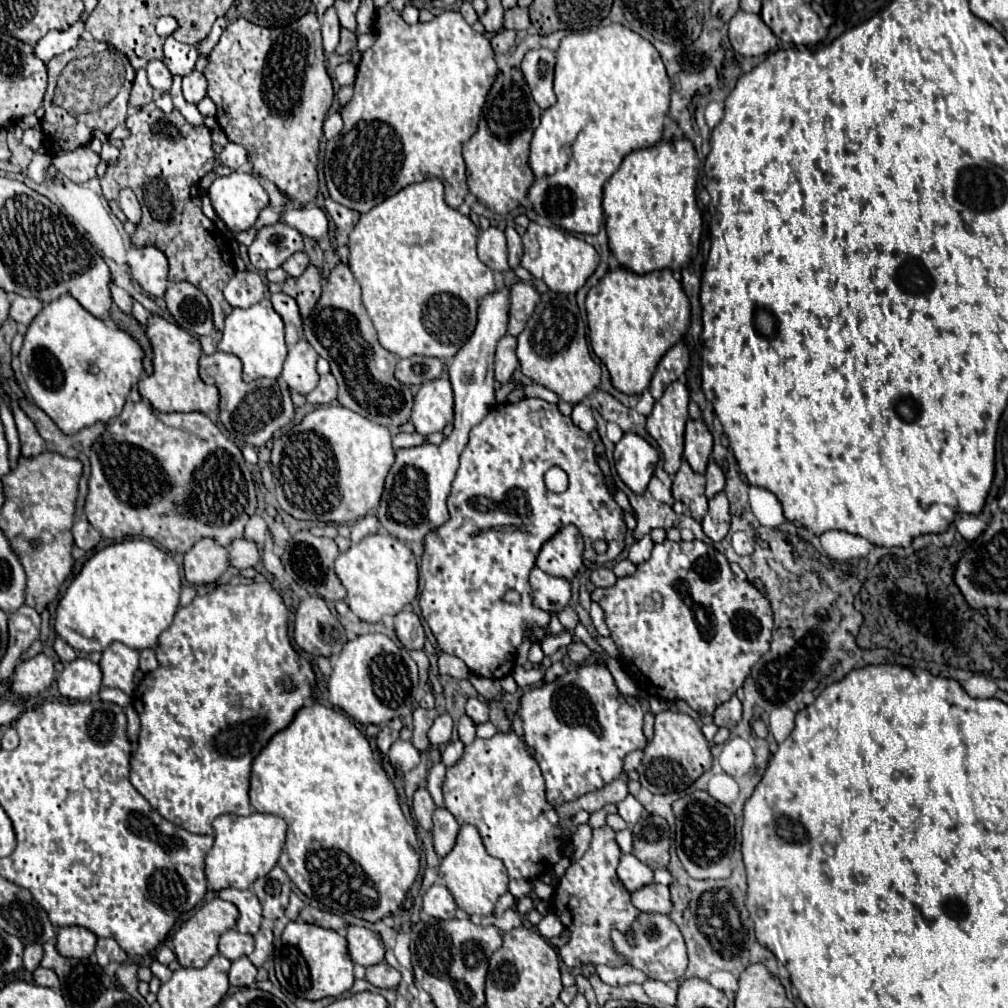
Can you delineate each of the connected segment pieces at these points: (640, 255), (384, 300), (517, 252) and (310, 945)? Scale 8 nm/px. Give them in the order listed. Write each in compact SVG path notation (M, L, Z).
M673 137L671 141L661 139L653 147L631 151L605 183L603 189L603 211L607 219L607 237L609 249L615 259L631 271L655 271L655 269L683 269L699 249L701 239L701 213L697 209L696 185L699 173L699 159L693 147L693 141L687 137Z
M431 177L427 181L421 181L421 183L413 183L413 185L407 185L405 189L401 189L399 193L395 193L393 197L385 199L383 203L379 203L377 207L373 207L371 211L363 213L359 223L353 227L353 231L349 233L349 251L351 251L351 257L349 257L349 269L353 273L353 277L357 279L357 283L361 285L361 291L363 291L363 305L373 321L373 327L377 329L377 339L379 343L395 353L397 357L411 357L411 355L429 355L429 357L437 357L437 359L451 359L455 357L455 353L463 347L463 343L471 337L473 329L475 329L475 323L477 323L477 307L479 307L479 301L493 293L495 291L495 283L493 283L493 273L491 269L487 269L485 263L479 261L477 257L477 249L475 249L475 243L477 243L477 227L473 225L473 221L465 215L461 215L457 209L449 207L445 203L445 197L443 197L443 185L439 179Z
M507 227L505 235L507 235L507 247L509 247L509 267L515 269L521 261L521 255L523 255L523 243L513 227Z
M301 919L291 921L283 929L281 949L275 955L275 973L285 991L309 1001L337 997L353 985L353 963L347 955L345 937L337 931L303 923Z

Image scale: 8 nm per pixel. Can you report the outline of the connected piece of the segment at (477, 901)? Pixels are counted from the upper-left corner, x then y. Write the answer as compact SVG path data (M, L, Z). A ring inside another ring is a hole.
M463 825L457 835L455 847L441 859L439 875L445 881L445 887L451 891L459 909L469 915L493 915L497 899L507 891L507 869L501 859L491 857L481 841L479 831L471 825Z

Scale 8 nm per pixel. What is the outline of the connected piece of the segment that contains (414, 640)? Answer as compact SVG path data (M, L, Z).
M401 611L395 615L395 633L405 649L423 649L425 633L413 611Z

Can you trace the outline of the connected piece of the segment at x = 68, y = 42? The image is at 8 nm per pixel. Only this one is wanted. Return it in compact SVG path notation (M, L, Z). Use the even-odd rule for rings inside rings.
M79 19L75 25L71 25L67 31L51 31L45 37L39 39L39 43L33 47L33 55L37 59L41 59L43 63L47 63L53 55L61 55L63 51L75 47L77 39L81 37L85 29L85 21Z

